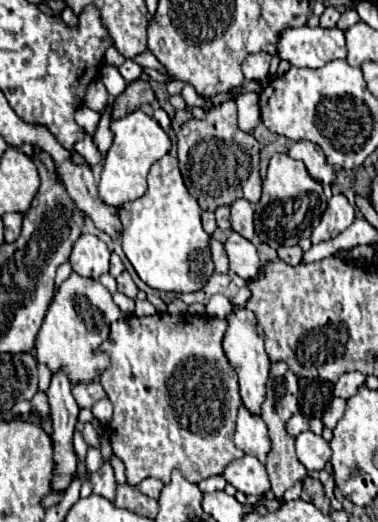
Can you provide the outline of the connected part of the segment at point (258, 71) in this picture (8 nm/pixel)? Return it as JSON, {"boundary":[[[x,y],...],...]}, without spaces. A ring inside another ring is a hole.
{"boundary":[[[267,52],[249,54],[241,64],[245,80],[265,80],[269,76],[269,64],[271,64],[271,56]]]}

